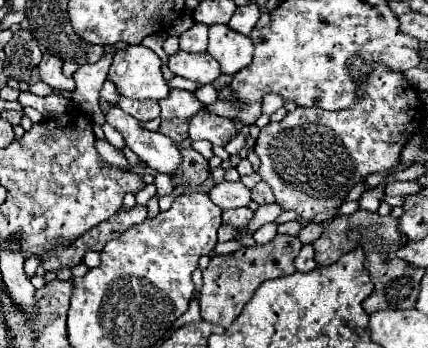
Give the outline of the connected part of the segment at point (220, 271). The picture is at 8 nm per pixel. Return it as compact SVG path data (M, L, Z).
M278 234L272 242L264 246L242 248L230 256L212 256L210 266L204 270L204 278L202 278L204 284L198 294L202 320L228 328L236 320L236 316L242 312L242 308L248 304L248 300L254 296L256 288L262 282L296 272L294 258L298 256L300 248L302 248L302 242L296 236Z

